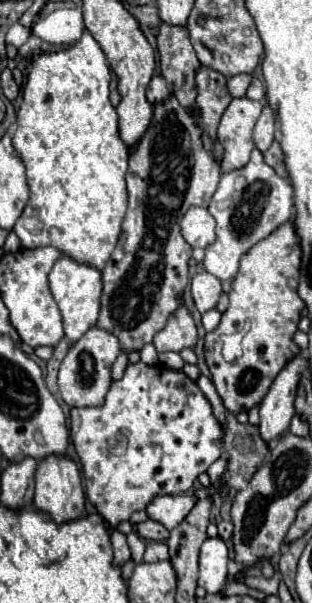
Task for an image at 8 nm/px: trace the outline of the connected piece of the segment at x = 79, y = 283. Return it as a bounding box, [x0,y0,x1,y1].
[48,255,102,341]

